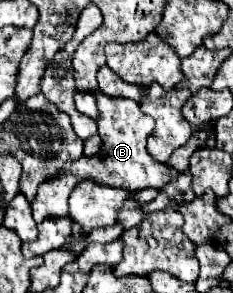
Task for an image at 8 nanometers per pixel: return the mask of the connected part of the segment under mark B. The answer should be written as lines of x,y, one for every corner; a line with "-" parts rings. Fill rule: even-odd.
100,93
96,97
100,119
96,124
102,145
99,152
92,157
82,157
78,161
70,161
64,169
38,187
38,195
32,201
32,215
36,223
42,223
46,217
64,217
68,213
68,197
76,189
80,181
92,179
98,185
118,187
128,191
140,191
146,187
164,187
172,179
178,177
178,171
166,163
158,163
146,151
146,135
154,131
154,119
140,111
140,105
132,99
112,99
-
106,125
106,127
104,127

